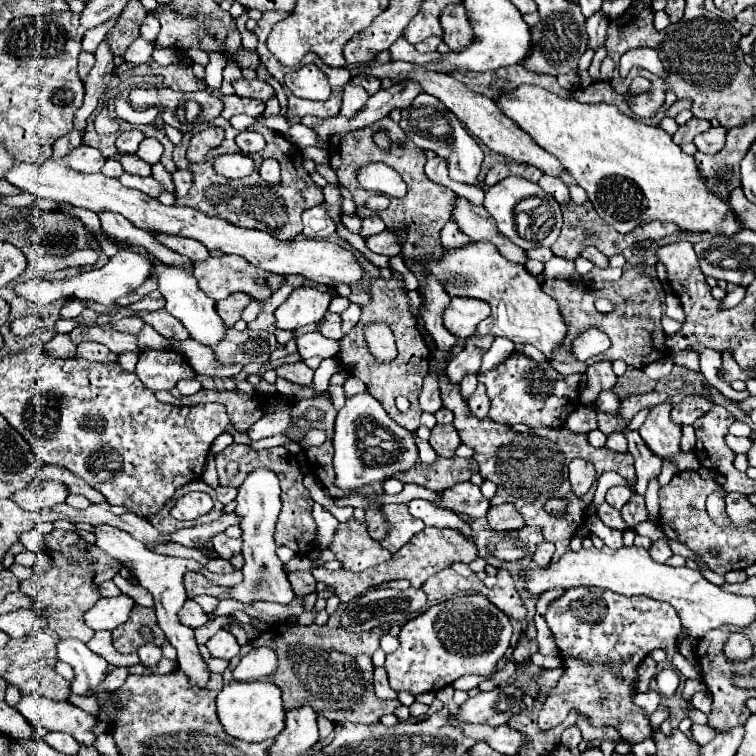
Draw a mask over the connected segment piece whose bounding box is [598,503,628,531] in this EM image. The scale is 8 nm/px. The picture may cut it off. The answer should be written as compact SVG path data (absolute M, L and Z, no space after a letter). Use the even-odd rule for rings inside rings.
M604 503L602 507L598 507L598 515L600 515L600 519L602 519L608 527L612 527L612 529L618 529L618 531L626 531L626 529L628 529L628 525L624 523L620 511L614 509L614 507L608 505L608 503Z

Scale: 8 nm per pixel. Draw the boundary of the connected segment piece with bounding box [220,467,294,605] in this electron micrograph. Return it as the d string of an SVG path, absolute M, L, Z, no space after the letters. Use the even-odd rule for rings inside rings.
M256 467L248 473L246 481L238 487L236 497L236 513L242 517L242 555L244 579L238 585L232 585L220 599L234 599L244 605L254 601L274 601L274 603L290 603L294 599L294 589L286 577L284 563L276 555L276 541L274 541L274 525L280 513L280 485L278 475L266 467Z

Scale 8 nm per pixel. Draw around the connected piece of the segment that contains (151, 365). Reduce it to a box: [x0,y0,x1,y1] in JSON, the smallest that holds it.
[136,349,198,391]

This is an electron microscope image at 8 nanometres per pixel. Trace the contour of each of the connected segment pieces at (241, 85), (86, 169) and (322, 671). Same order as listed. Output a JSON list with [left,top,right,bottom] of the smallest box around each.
[[234,79,276,103],[68,145,106,173],[238,609,402,725]]

